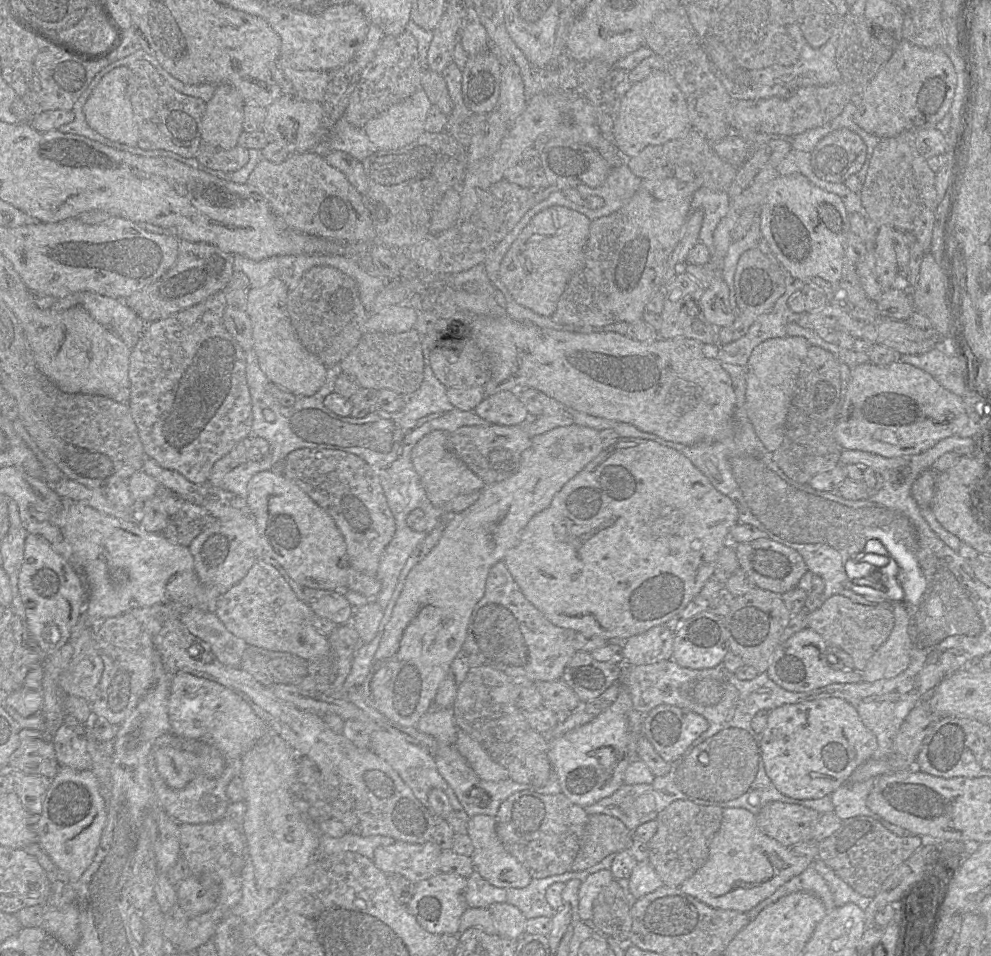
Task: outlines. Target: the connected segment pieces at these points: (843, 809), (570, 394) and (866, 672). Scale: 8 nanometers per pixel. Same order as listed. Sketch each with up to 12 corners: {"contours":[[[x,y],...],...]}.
{"contours":[[[876,778],[848,780],[830,795],[841,820],[868,816],[900,837],[908,830],[886,821],[867,807]],[[473,315],[487,396],[533,388],[682,444],[736,396],[690,338]],[[892,608],[893,628],[860,672],[894,678],[909,665],[907,609]]]}

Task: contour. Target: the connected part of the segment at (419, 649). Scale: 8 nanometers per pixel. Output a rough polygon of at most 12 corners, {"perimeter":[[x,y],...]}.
{"perimeter":[[534,436],[408,573],[362,684],[417,725],[491,567],[602,451]]}

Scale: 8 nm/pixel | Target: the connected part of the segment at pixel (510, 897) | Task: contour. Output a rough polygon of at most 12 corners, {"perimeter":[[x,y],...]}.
{"perimeter":[[616,854],[583,871],[532,878],[524,888],[507,889],[507,903],[526,919],[552,918],[545,893],[554,883],[584,881],[610,870]]}

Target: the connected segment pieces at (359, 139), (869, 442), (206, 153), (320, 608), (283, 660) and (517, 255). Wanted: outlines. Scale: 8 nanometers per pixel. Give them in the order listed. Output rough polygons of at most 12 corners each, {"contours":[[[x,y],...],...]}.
{"contours":[[[341,117],[314,152],[340,150],[362,162],[379,149]],[[900,358],[851,369],[835,436],[886,458],[959,435],[961,396]],[[202,142],[195,158],[207,168],[236,172],[248,149],[224,150]],[[303,588],[315,615],[336,625],[349,623],[351,605],[343,591]],[[248,644],[240,667],[265,687],[300,685],[304,658]],[[555,205],[505,254],[515,302],[551,316],[583,267],[590,220]]]}

